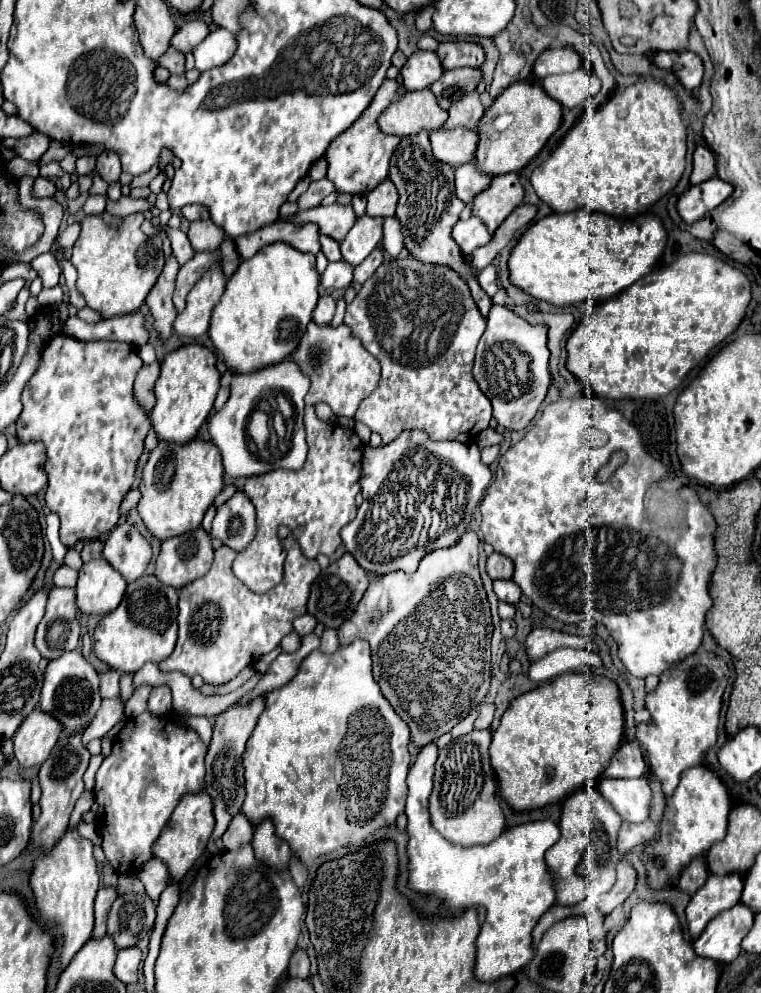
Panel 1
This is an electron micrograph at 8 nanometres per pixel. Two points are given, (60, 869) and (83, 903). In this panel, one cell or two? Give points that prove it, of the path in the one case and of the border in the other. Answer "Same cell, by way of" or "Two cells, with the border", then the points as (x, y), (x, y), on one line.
Same cell, by way of (80, 893)

